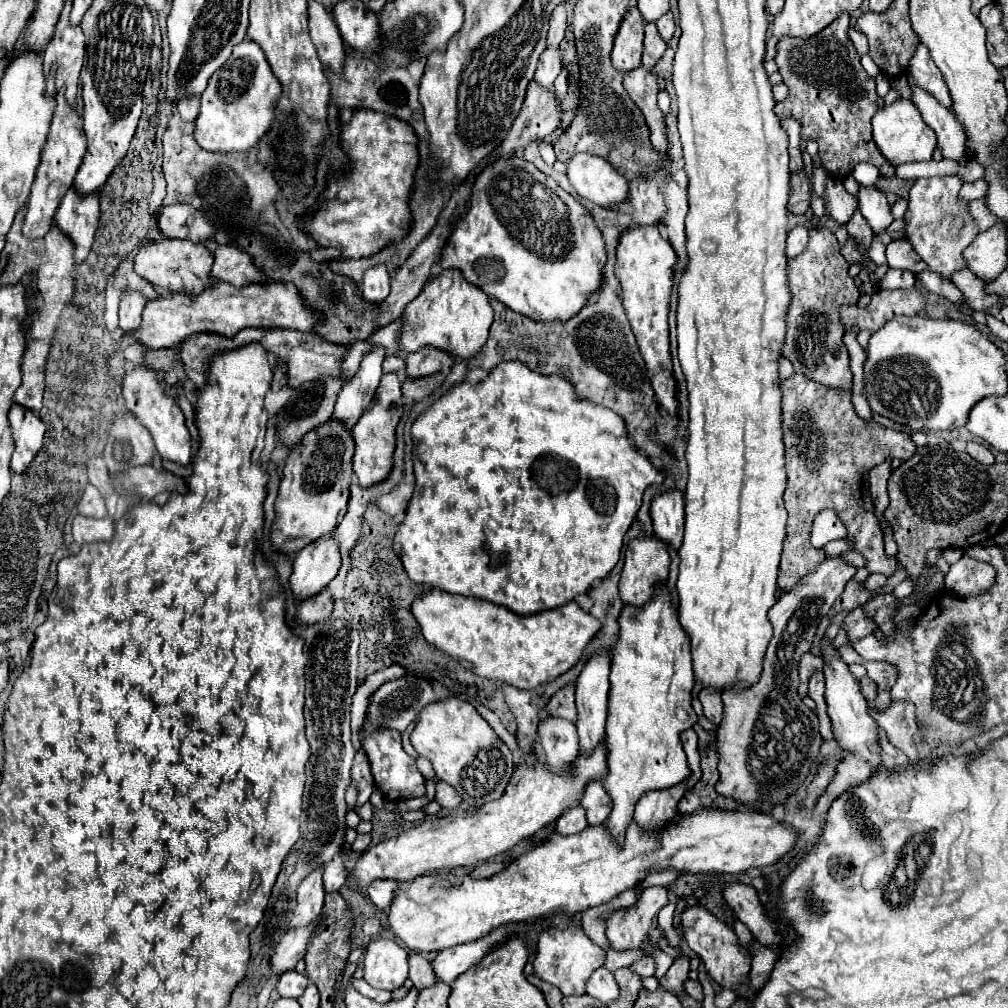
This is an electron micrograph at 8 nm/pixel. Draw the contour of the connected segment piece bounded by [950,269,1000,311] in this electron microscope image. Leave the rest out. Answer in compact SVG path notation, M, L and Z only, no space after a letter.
M960 269L960 271L952 273L950 281L964 293L966 303L968 303L974 311L988 311L988 309L994 307L994 305L1000 307L1000 299L998 299L996 295L986 295L986 293L984 293L984 281L970 279L968 269Z

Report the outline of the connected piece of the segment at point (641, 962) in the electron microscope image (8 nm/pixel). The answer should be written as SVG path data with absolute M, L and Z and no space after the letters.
M642 957L638 959L634 965L632 965L632 971L640 977L652 977L654 971L656 971L656 963L652 957Z

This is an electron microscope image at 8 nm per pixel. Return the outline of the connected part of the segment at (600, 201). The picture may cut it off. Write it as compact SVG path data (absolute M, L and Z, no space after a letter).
M576 153L568 163L568 179L576 193L600 207L618 207L628 201L628 179L604 157Z

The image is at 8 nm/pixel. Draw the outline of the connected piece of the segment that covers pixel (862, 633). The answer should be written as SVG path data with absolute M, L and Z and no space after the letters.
M864 605L856 607L854 611L850 611L848 617L844 619L844 625L848 629L850 641L860 639L860 637L866 637L866 635L870 635L870 633L874 633L878 629L878 625L874 623L874 619L870 615L866 615Z

